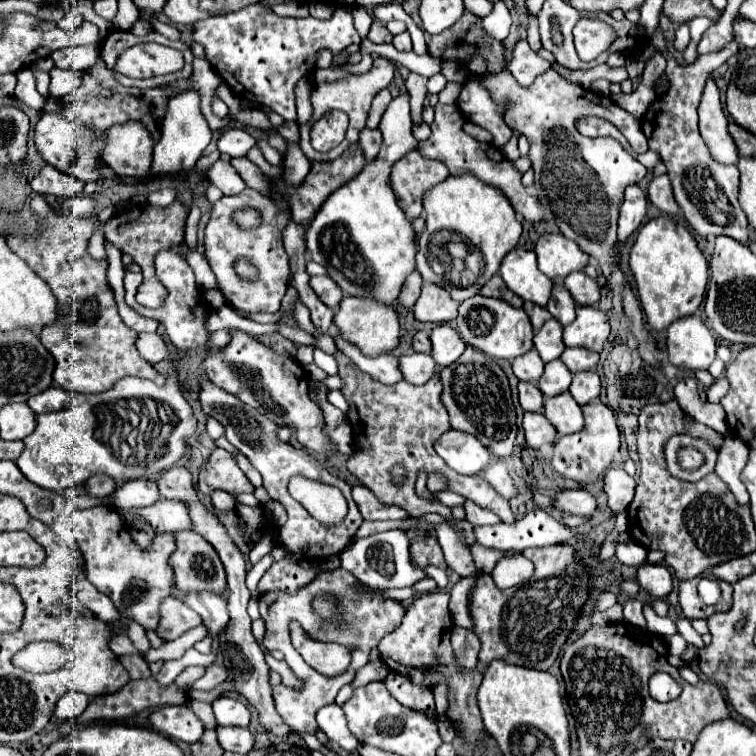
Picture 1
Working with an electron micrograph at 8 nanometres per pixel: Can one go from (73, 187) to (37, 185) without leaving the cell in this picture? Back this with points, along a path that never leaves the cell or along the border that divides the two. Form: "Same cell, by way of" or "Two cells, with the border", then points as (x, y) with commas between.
Same cell, by way of (55, 190)

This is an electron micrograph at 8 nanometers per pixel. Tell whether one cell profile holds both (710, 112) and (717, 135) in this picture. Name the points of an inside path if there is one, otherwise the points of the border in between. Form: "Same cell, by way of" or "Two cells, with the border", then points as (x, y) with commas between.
Same cell, by way of (715, 124)

